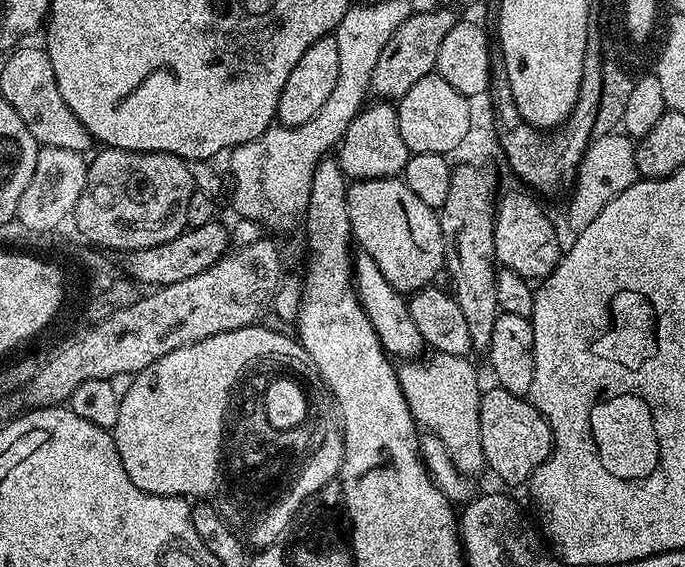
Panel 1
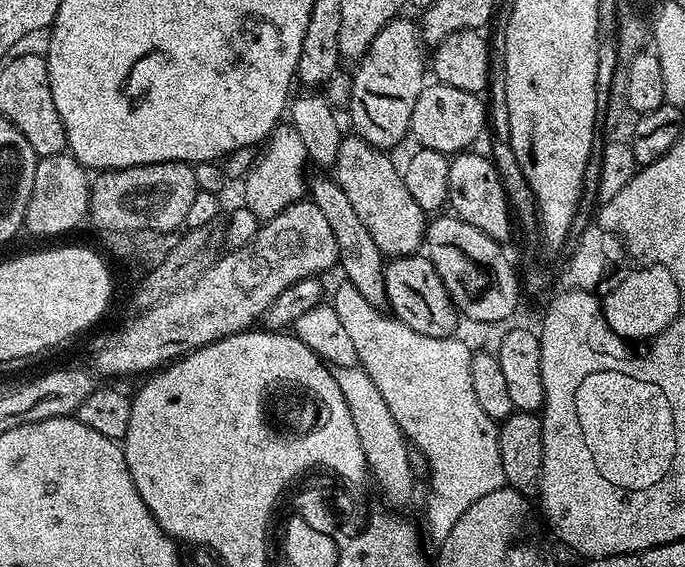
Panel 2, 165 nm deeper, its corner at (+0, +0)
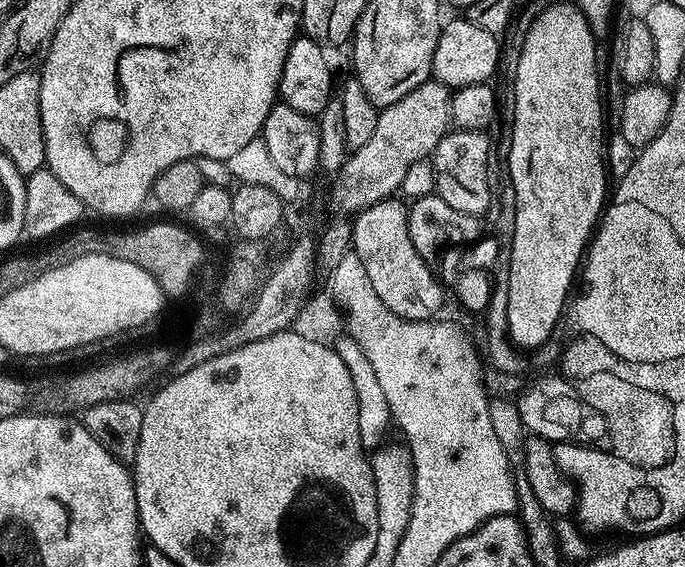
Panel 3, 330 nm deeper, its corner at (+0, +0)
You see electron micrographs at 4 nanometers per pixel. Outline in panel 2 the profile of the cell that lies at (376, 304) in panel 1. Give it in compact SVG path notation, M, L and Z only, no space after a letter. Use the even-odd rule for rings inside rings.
M331 175L311 177L310 180L310 199L312 203L322 210L326 217L326 222L330 222L330 230L334 230L334 236L338 242L338 261L339 271L344 271L343 276L360 294L367 300L375 301L384 296L384 265L386 257L380 251L378 242L370 238L370 230L366 230L362 218L358 218L358 213L354 211L354 206L342 194L342 186Z

